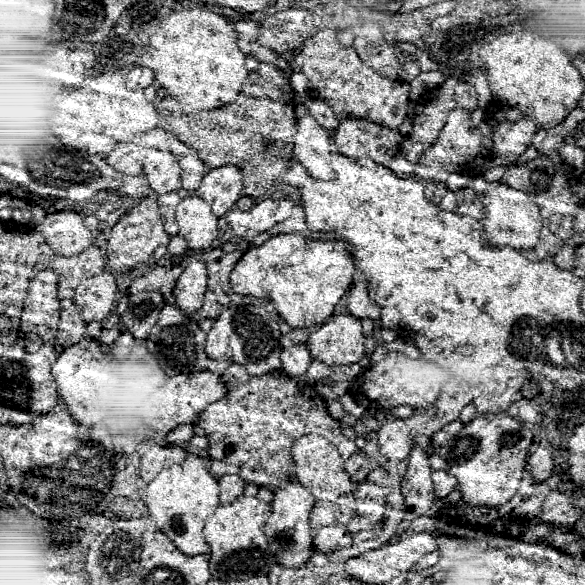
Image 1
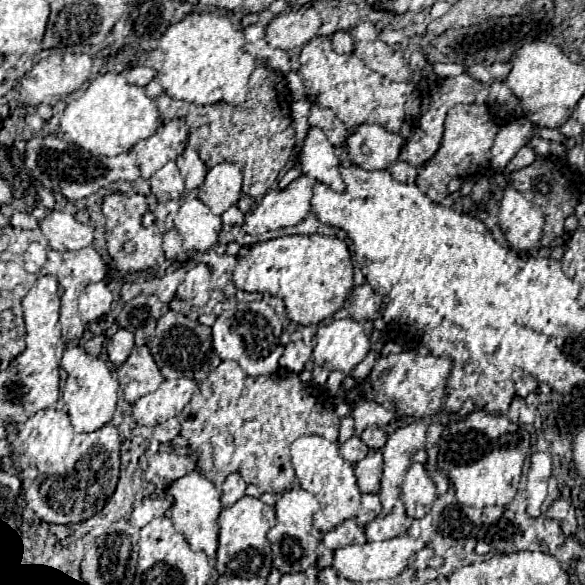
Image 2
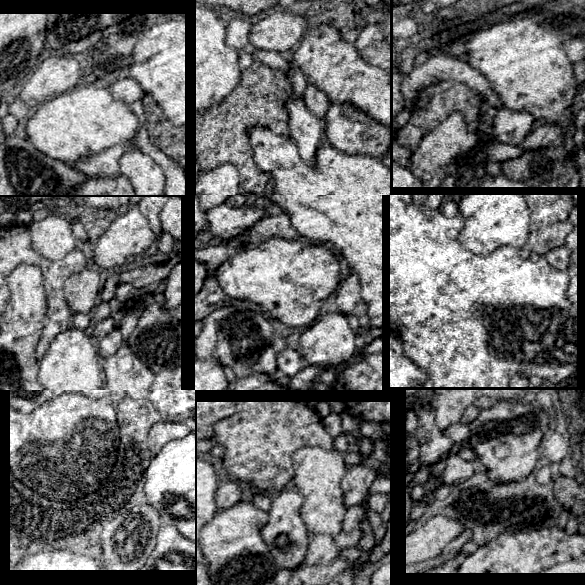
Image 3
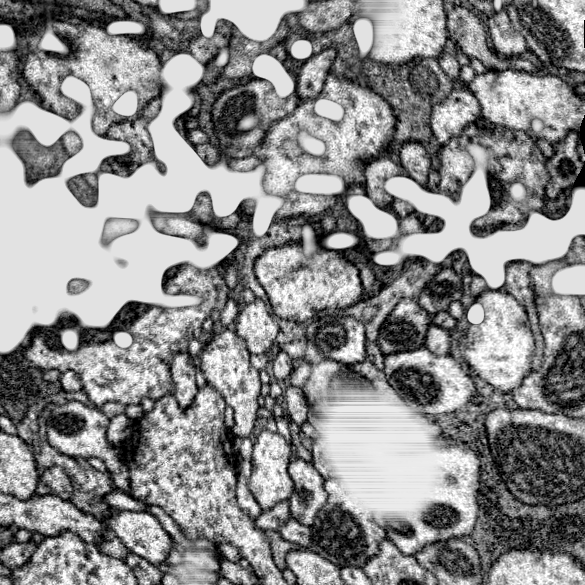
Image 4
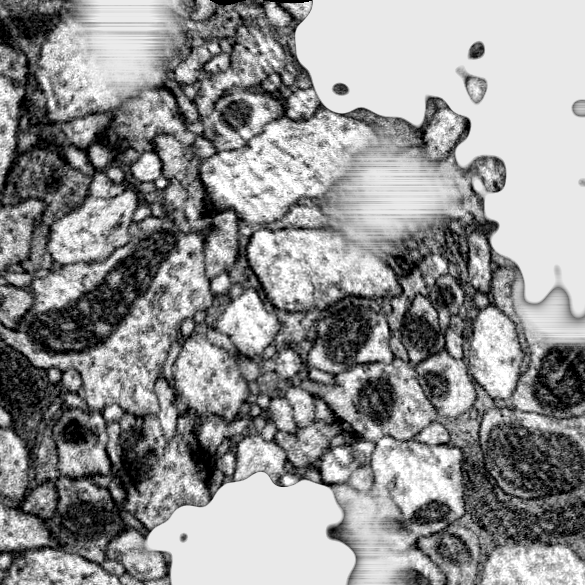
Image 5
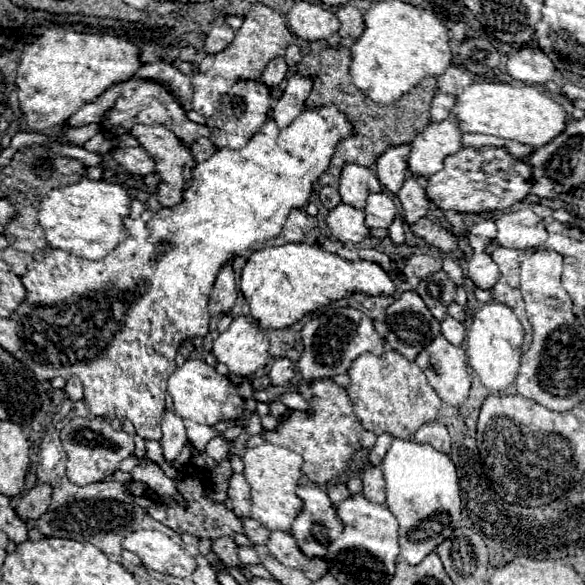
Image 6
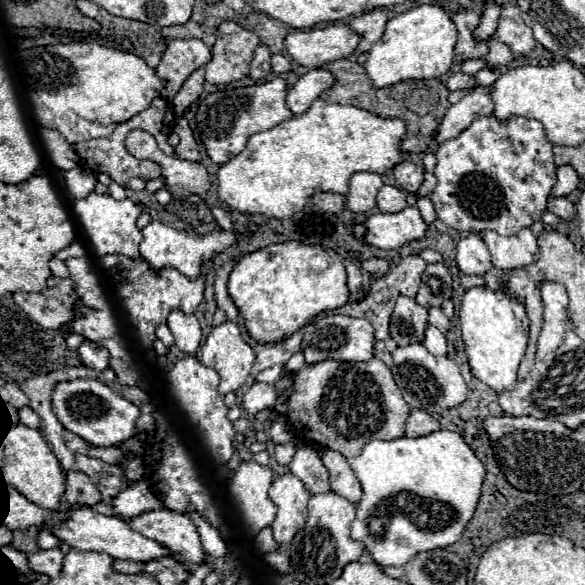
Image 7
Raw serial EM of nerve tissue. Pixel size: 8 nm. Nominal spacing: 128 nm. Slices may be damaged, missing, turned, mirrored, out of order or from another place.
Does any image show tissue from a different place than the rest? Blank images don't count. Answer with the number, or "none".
none

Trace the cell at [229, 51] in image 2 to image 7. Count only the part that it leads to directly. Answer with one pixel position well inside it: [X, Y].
[418, 46]

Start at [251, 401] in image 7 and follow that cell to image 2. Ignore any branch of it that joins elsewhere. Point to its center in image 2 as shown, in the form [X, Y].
[295, 353]

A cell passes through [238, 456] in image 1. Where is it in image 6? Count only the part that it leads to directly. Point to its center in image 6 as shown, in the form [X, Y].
[328, 436]

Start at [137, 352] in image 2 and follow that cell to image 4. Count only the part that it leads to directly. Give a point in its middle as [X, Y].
[433, 388]

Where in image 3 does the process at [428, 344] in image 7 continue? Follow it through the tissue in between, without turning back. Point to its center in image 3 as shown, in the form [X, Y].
[111, 343]

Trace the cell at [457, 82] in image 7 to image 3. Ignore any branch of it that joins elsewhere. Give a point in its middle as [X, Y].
[127, 92]

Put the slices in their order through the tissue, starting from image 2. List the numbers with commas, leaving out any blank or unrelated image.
2, 1, 3, 6, 5, 4, 7

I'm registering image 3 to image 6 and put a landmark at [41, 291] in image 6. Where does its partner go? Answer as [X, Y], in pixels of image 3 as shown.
[542, 290]

